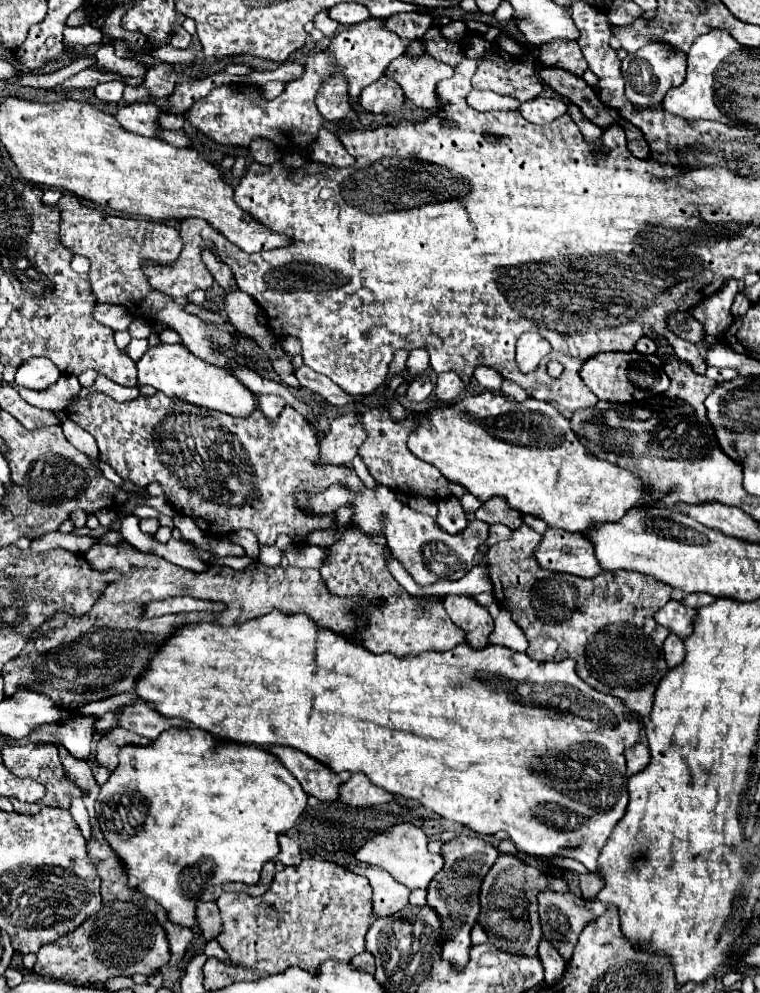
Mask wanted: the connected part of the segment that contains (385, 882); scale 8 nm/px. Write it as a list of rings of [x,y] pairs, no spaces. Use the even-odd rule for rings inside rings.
[[[346,864],[356,874],[362,874],[370,880],[370,886],[374,890],[374,914],[372,922],[378,918],[388,918],[396,912],[400,912],[408,904],[410,890],[396,882],[386,870],[378,866],[362,866],[362,864]]]

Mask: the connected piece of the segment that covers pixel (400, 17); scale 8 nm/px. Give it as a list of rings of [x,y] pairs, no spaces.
[[[402,12],[386,18],[384,28],[394,32],[402,40],[412,40],[412,38],[422,38],[424,30],[430,28],[432,16],[420,14],[420,12]]]

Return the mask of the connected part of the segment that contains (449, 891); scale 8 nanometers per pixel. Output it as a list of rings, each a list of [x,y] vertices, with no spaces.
[[[456,836],[450,842],[442,846],[442,856],[446,860],[444,868],[440,874],[434,876],[434,880],[428,886],[428,904],[440,914],[442,918],[442,936],[444,936],[444,946],[442,946],[442,958],[450,962],[456,970],[462,970],[470,958],[470,930],[478,920],[480,912],[480,884],[494,860],[498,858],[498,848],[476,836]]]

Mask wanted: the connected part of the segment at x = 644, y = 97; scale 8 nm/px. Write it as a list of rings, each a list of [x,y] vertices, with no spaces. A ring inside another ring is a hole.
[[[650,42],[650,44],[642,46],[638,52],[628,54],[622,60],[622,76],[626,82],[626,96],[632,104],[644,106],[644,108],[652,108],[652,106],[658,108],[664,94],[670,88],[680,86],[684,82],[686,54],[668,42]]]

